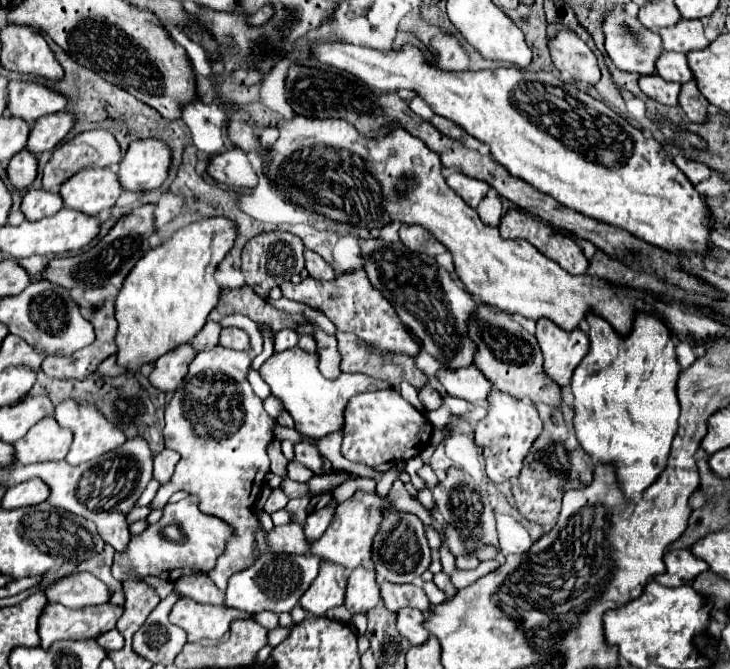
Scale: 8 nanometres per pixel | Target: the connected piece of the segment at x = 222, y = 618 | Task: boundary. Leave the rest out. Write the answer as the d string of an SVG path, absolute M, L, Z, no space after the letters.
M181 597L173 605L169 621L185 629L189 641L193 643L201 637L221 639L229 631L229 623L237 617L243 617L243 613L215 605L201 605L189 597Z

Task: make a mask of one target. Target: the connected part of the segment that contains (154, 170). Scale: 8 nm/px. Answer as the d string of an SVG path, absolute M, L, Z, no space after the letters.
M159 139L133 141L119 163L119 183L125 191L151 191L161 187L171 163L169 147Z

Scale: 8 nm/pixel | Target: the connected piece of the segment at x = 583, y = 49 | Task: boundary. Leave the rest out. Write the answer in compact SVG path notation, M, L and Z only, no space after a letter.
M561 31L555 39L551 39L549 51L553 65L559 71L567 71L573 81L585 81L589 85L595 85L599 81L601 75L597 57L573 31Z

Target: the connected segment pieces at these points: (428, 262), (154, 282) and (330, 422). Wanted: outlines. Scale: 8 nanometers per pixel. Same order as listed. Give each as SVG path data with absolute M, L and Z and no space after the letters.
M361 239L359 241L363 255L363 269L373 283L395 303L395 311L403 325L419 339L421 347L441 361L449 371L469 367L475 359L477 347L469 339L469 315L477 309L467 291L463 291L449 275L449 271L429 255L417 255L409 251L401 241L387 243L383 239Z
M223 217L195 221L171 239L145 253L115 299L117 327L117 363L135 375L143 365L153 363L161 355L179 345L189 343L207 323L211 309L219 301L221 287L213 273L235 241L235 225Z
M299 347L273 353L259 369L263 381L271 387L271 393L279 397L285 409L295 419L295 429L305 435L327 435L343 425L343 409L351 395L389 387L387 383L363 373L341 373L339 379L329 381L319 371L319 357L305 353Z

